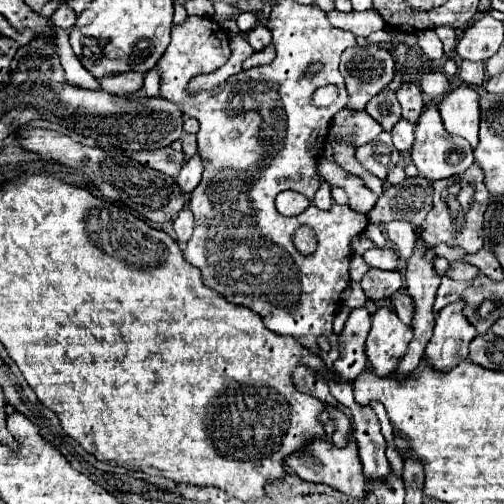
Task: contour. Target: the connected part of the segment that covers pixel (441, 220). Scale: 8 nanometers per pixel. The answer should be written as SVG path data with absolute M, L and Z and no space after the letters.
M473 163L465 173L451 175L431 183L433 187L433 209L427 213L421 233L427 245L459 245L467 253L477 253L483 247L483 213L489 205L489 191L483 183L483 171Z

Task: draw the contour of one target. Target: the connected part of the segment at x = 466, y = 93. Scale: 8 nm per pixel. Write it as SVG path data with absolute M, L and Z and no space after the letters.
M461 85L449 91L439 103L443 125L449 133L465 137L471 147L477 147L479 133L479 95L475 89Z

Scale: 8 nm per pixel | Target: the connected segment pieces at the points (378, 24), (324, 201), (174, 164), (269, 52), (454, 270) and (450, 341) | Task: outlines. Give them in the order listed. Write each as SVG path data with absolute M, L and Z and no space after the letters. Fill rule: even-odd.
M374 7L363 12L341 13L333 11L333 13L329 13L329 21L333 27L351 31L353 35L361 35L361 37L369 37L371 33L384 29L386 25Z
M321 179L321 189L315 193L313 201L311 201L315 207L319 209L329 209L333 205L333 199L331 199L331 187L329 183L325 183L325 179Z
M163 147L163 149L157 149L157 151L141 151L141 153L127 153L129 157L137 159L139 163L151 167L151 169L157 169L165 175L171 175L171 177L177 177L179 175L179 169L181 165L185 163L183 159L183 153L179 151L173 151L171 147Z
M273 45L265 47L265 51L255 51L251 57L247 57L243 61L243 69L251 69L255 65L267 65L267 63L271 63L273 57L275 57L275 47Z
M451 261L445 275L449 275L449 279L471 281L471 279L475 279L479 275L479 269L473 267L473 265L469 265L469 263L463 263L463 261Z
M463 303L447 305L435 319L435 331L425 351L425 361L437 371L451 371L459 361L467 359L469 341L477 337L475 327L463 315Z

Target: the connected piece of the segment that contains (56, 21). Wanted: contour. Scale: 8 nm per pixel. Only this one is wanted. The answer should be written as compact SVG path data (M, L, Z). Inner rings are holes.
M65 5L65 7L59 7L59 9L51 15L51 25L59 27L59 29L71 29L73 23L75 23L75 19L77 19L75 11Z

